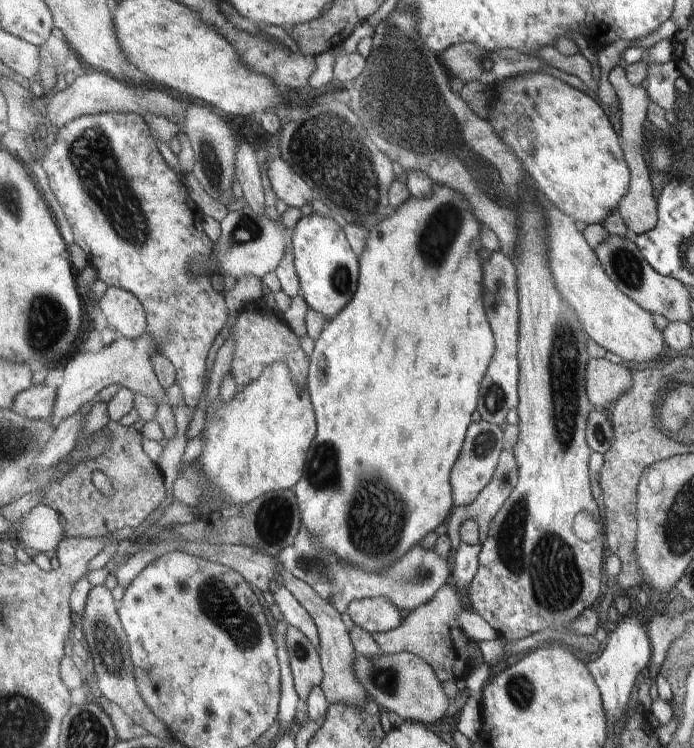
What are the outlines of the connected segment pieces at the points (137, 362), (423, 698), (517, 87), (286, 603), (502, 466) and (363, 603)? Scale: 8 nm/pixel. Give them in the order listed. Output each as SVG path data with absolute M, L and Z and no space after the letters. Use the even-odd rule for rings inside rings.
M147 332L144 337L134 341L123 337L117 338L115 342L102 347L97 353L77 354L64 370L63 382L56 389L52 417L46 421L57 428L63 419L73 416L83 404L93 402L97 398L96 394L99 394L103 388L109 388L111 384L115 384L127 387L135 393L155 398L158 406L156 421L163 427L166 438L175 440L177 424L175 424L173 408L169 406L167 392L161 386L150 359L155 353L159 353L158 342L151 333Z
M403 651L399 654L381 654L368 657L355 653L354 670L366 692L383 706L387 712L394 712L401 719L429 724L441 720L449 708L449 698L436 670L416 654Z
M545 74L509 78L499 84L487 122L513 151L536 190L574 222L601 224L627 192L628 168L605 112L567 83Z
M279 585L272 596L280 612L284 615L285 622L304 632L320 652L320 634L309 611L289 592L285 585Z
M503 448L498 456L498 463L491 475L491 480L481 489L481 492L475 497L475 500L469 506L462 508L454 508L450 514L447 525L447 534L451 537L451 554L447 556L447 562L454 564L456 550L460 547L462 540L460 539L461 525L469 519L473 519L475 524L478 524L479 542L485 540L488 525L491 524L492 518L496 516L504 502L507 500L509 493L516 486L517 474L516 461L511 454L511 450Z
M371 597L353 601L348 606L352 622L373 635L395 630L401 626L405 615L387 597Z

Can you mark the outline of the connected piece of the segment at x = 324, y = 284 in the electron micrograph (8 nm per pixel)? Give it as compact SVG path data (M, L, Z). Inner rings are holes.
M313 212L298 220L292 231L291 247L304 292L302 295L306 298L310 308L324 314L328 320L335 318L352 301L360 282L360 258L353 250L348 235L345 234L343 227L333 219L333 216Z

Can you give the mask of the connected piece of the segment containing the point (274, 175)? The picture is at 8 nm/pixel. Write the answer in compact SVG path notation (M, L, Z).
M283 157L268 160L267 174L277 198L291 208L303 208L317 198L316 192L287 163Z

